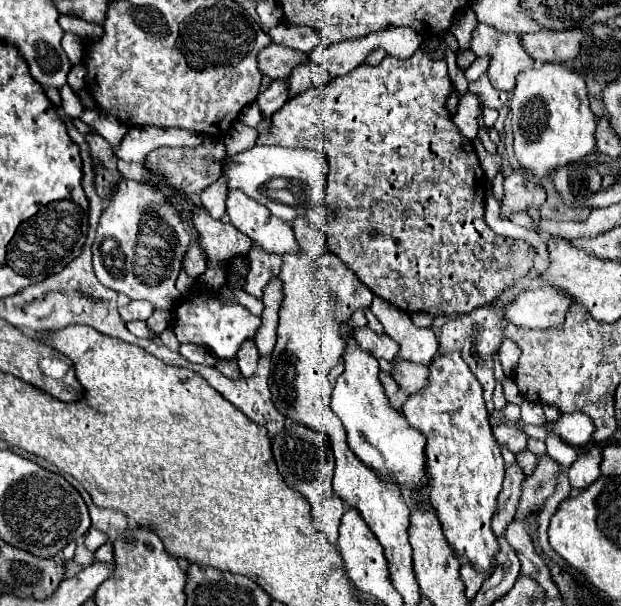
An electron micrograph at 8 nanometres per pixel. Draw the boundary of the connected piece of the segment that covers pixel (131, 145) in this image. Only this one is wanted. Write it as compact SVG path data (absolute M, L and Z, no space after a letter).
M132 126L124 136L116 156L126 162L138 162L146 158L152 148L196 147L204 140L204 134L196 134L182 128L158 128L158 126Z

